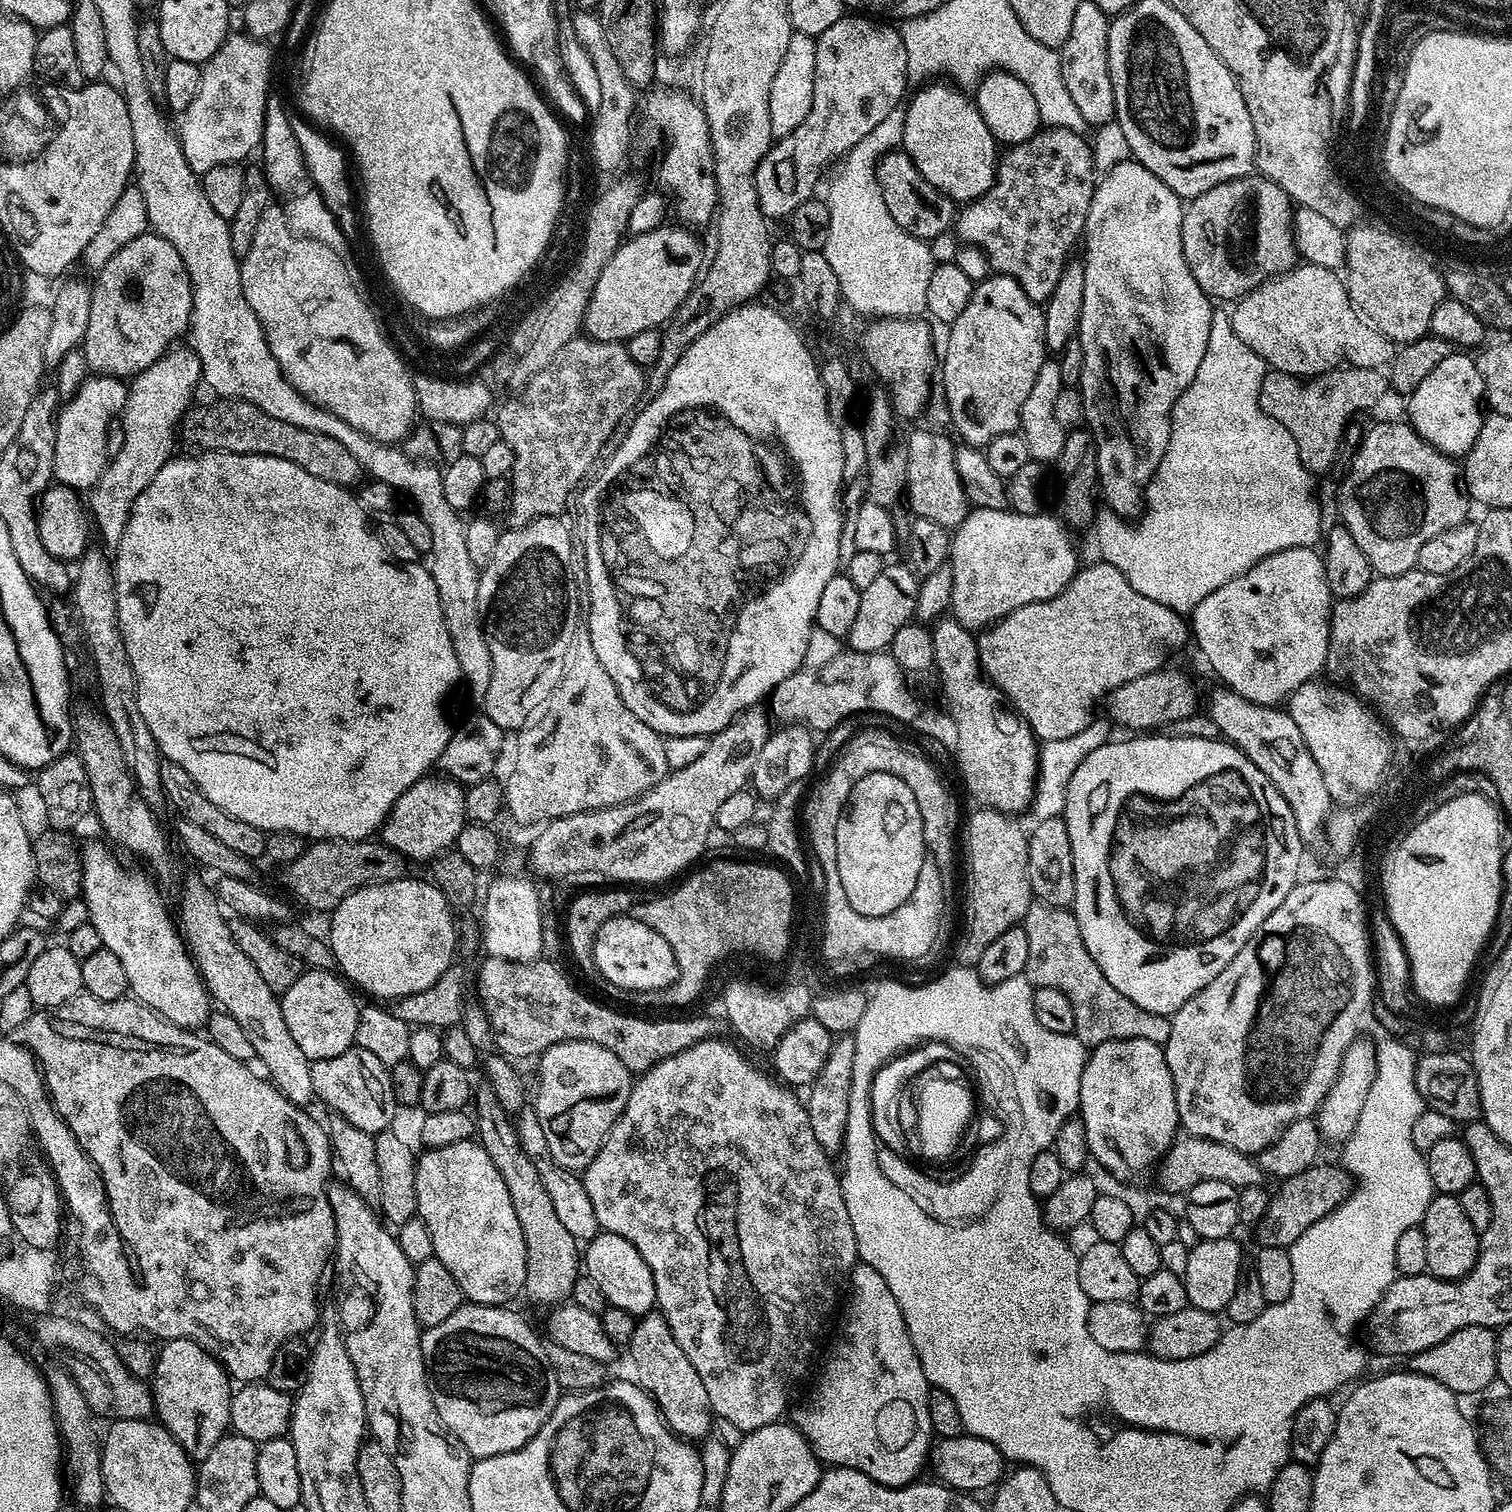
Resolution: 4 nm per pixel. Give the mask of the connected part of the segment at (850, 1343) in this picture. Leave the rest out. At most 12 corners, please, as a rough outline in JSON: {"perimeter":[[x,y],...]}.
{"perimeter":[[860,1262],[794,1423],[825,1465],[902,1488],[930,1460],[930,1385]]}

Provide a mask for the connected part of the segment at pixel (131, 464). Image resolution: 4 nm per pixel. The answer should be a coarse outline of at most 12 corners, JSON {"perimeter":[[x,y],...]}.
{"perimeter":[[173,347],[128,384],[125,442],[87,497],[120,547],[138,494],[174,455],[200,360]]}

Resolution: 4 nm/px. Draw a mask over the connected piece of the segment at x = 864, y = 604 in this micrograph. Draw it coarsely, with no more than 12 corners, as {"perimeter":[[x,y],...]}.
{"perimeter":[[885,565],[860,592],[849,649],[885,651],[913,617],[918,578]]}

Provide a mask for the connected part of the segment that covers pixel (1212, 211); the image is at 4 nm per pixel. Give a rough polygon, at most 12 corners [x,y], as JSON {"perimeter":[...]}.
{"perimeter":[[1259,174],[1187,201],[1182,254],[1213,301],[1297,267],[1294,201]]}

